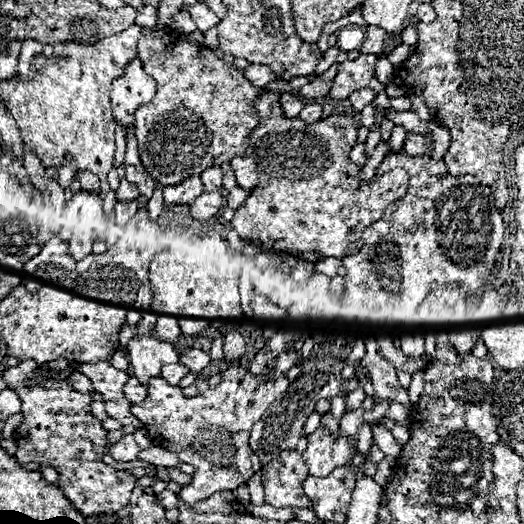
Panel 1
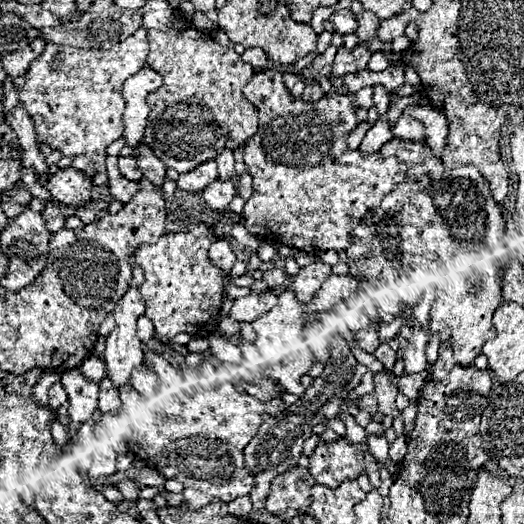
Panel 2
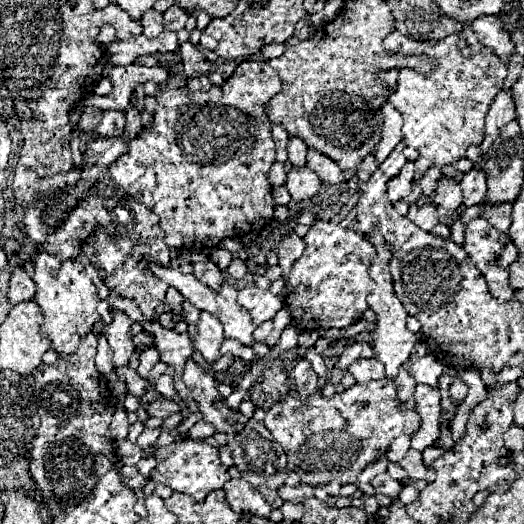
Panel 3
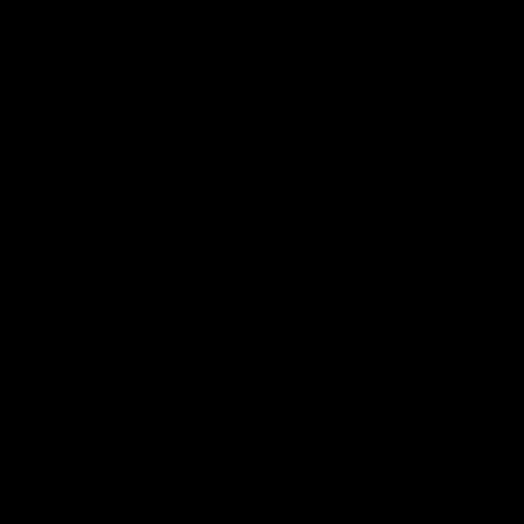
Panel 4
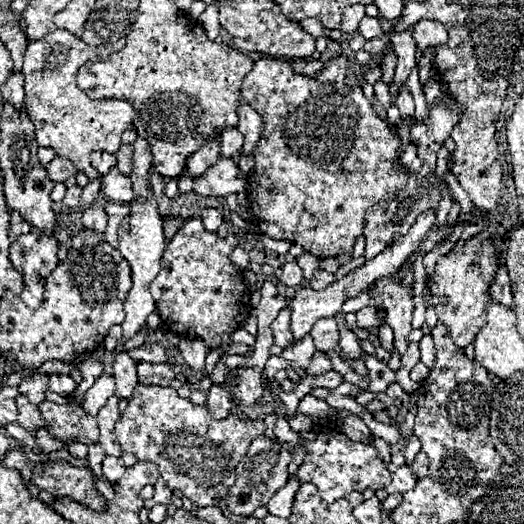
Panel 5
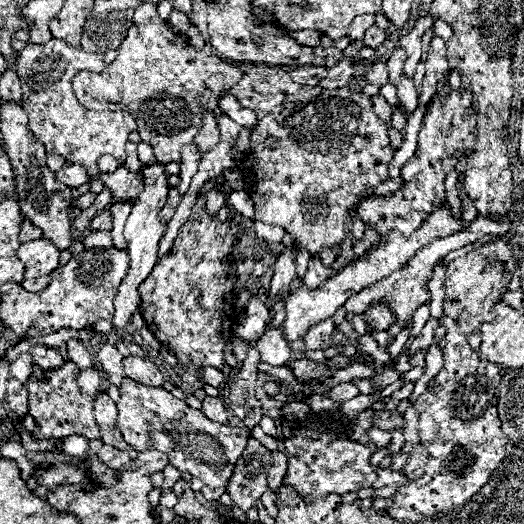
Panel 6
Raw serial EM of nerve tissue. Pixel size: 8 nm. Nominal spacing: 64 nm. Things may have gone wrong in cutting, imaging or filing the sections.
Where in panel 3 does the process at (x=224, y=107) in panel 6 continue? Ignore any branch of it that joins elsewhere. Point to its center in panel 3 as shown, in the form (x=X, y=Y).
(x=278, y=135)

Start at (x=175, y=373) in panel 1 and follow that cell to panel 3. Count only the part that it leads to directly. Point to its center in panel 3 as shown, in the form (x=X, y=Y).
(x=364, y=370)

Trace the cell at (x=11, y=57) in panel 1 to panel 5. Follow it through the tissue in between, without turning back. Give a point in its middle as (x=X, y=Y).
(x=39, y=14)

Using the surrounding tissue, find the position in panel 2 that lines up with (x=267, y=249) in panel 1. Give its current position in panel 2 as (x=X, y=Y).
(x=272, y=240)

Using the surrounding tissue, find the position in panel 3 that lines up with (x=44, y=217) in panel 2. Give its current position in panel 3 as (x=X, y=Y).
(x=470, y=224)

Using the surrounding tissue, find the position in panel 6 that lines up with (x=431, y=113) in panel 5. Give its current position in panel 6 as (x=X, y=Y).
(x=438, y=120)

